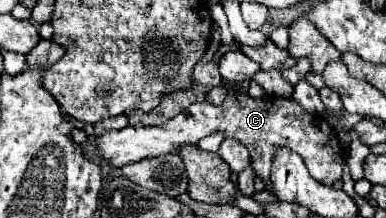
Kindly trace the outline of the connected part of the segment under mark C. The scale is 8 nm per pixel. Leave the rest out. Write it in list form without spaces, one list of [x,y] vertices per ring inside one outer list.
[[[225,80],[223,86],[227,90],[227,96],[221,106],[213,106],[209,102],[191,104],[187,110],[179,112],[175,118],[171,118],[163,126],[151,126],[151,128],[127,126],[123,130],[111,130],[111,132],[99,136],[97,148],[99,148],[101,156],[111,166],[121,168],[125,164],[139,162],[143,158],[155,158],[161,154],[177,152],[185,144],[197,146],[201,138],[205,138],[213,132],[223,132],[225,138],[239,140],[243,146],[247,146],[247,150],[251,154],[253,170],[265,182],[267,192],[271,192],[269,168],[271,168],[273,152],[279,146],[287,146],[287,148],[295,150],[303,158],[309,174],[319,184],[331,186],[335,180],[341,178],[345,154],[339,146],[335,132],[331,134],[331,126],[325,122],[325,118],[321,114],[311,114],[311,112],[303,110],[303,106],[299,106],[295,100],[287,100],[287,98],[269,96],[269,98],[255,100],[237,82]]]

